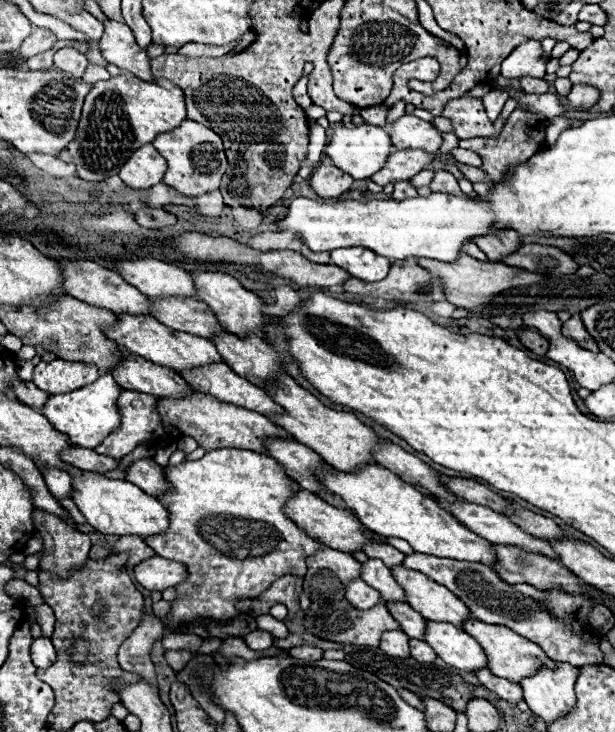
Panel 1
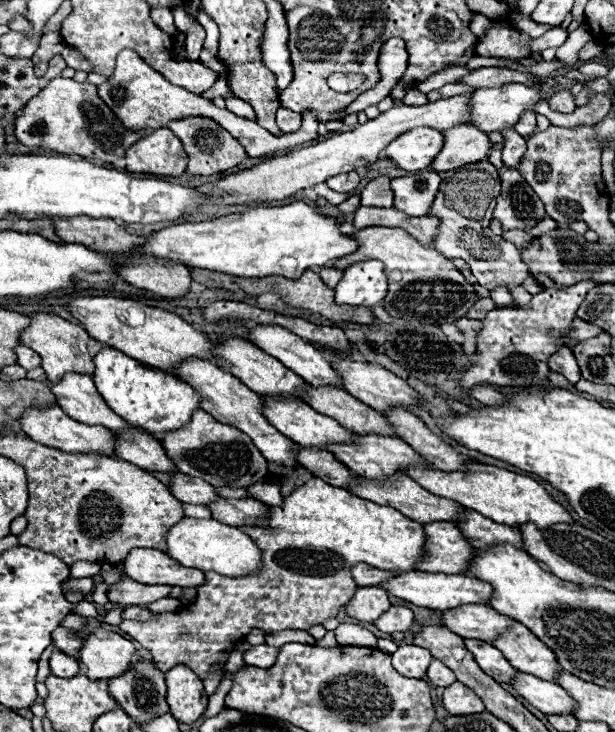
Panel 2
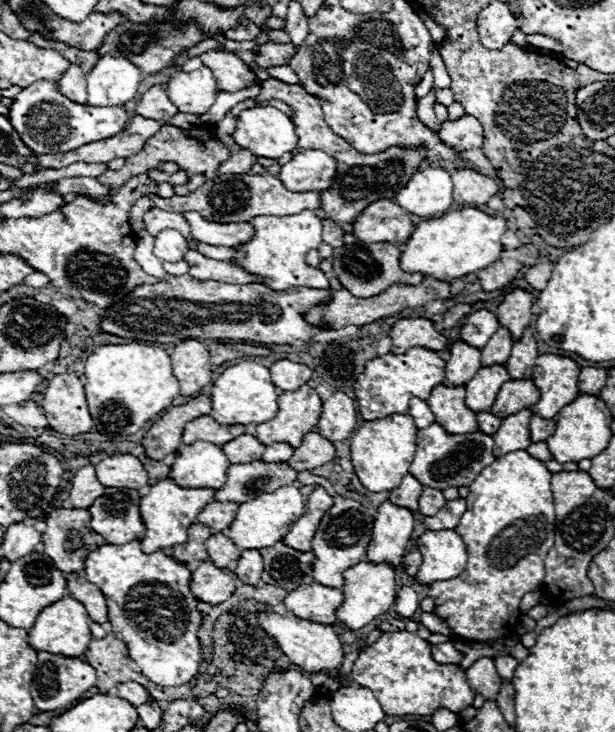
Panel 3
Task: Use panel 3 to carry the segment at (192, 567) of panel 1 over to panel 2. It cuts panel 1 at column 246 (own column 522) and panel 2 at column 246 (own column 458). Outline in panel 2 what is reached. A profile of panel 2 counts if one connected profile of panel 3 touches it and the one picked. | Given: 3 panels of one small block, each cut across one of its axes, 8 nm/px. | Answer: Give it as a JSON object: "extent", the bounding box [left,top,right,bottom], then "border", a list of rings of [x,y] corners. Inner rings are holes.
{"extent":[118,478,424,680],"border":[[[310,478],[302,486],[294,488],[292,494],[282,496],[282,504],[270,506],[268,516],[262,524],[242,524],[238,528],[244,530],[260,550],[264,550],[264,566],[260,566],[260,574],[250,574],[248,578],[224,578],[220,574],[204,572],[204,584],[196,588],[198,594],[190,606],[172,612],[160,612],[156,618],[146,622],[122,620],[118,624],[124,634],[130,634],[136,642],[142,644],[142,648],[152,654],[162,672],[184,664],[200,680],[206,680],[212,672],[212,666],[224,666],[234,644],[248,636],[252,628],[264,630],[266,634],[286,628],[308,630],[310,626],[322,624],[326,618],[336,618],[338,610],[354,594],[354,582],[350,574],[352,566],[366,562],[380,570],[410,572],[424,554],[422,524],[404,518],[398,510],[362,500],[344,488],[330,486],[320,478]]]}

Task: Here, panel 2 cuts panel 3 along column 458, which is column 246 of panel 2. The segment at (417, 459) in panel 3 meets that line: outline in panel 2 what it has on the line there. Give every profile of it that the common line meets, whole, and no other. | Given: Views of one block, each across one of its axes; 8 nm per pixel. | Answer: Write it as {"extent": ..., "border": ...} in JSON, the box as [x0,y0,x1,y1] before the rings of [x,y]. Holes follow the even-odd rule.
{"extent":[160,410,268,488],"border":[[[196,410],[196,414],[192,414],[192,422],[188,426],[164,432],[160,442],[168,458],[176,464],[178,472],[202,478],[212,486],[246,488],[268,474],[268,464],[264,456],[260,454],[260,450],[256,450],[256,446],[244,432],[236,430],[234,426],[216,422],[210,414],[202,410]]]}

